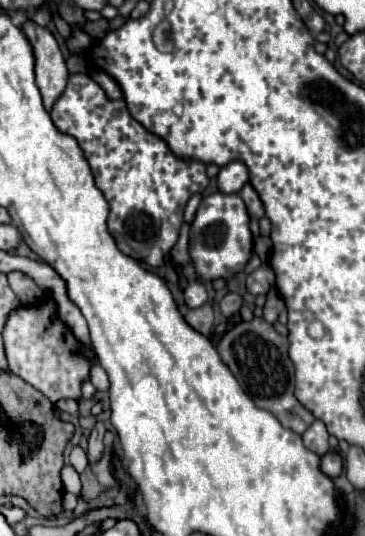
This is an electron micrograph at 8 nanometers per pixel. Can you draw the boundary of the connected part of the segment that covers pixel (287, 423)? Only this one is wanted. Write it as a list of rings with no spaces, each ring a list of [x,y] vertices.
[[[253,318],[251,322],[237,324],[229,332],[225,332],[225,336],[217,344],[217,352],[223,360],[223,364],[229,366],[229,370],[233,372],[233,376],[237,378],[241,388],[255,402],[255,406],[271,412],[281,422],[283,428],[303,434],[313,424],[315,418],[293,396],[295,370],[293,370],[293,362],[287,354],[287,348],[289,348],[287,336],[279,334],[263,318]]]

